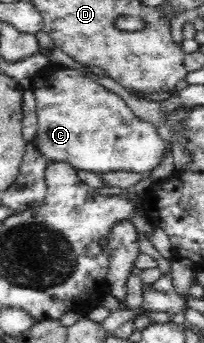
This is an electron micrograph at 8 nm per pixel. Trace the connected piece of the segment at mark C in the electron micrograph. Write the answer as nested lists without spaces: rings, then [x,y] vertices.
[[[49,62],[43,71],[31,79],[38,114],[38,130],[33,142],[50,162],[67,162],[77,170],[100,175],[115,171],[149,173],[165,156],[167,137],[160,136],[151,122],[137,118],[121,96],[97,84],[89,74]]]

